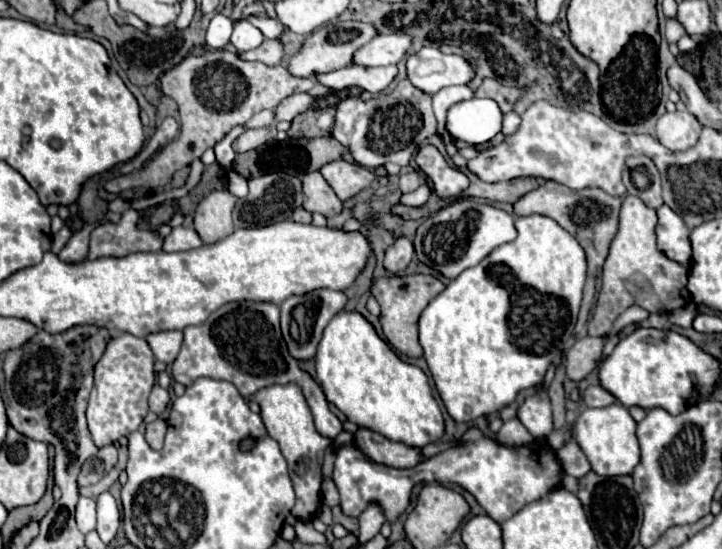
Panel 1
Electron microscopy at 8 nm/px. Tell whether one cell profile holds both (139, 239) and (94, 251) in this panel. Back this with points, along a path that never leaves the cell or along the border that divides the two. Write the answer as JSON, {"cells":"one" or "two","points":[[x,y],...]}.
{"cells":"one","points":[[118,249]]}

